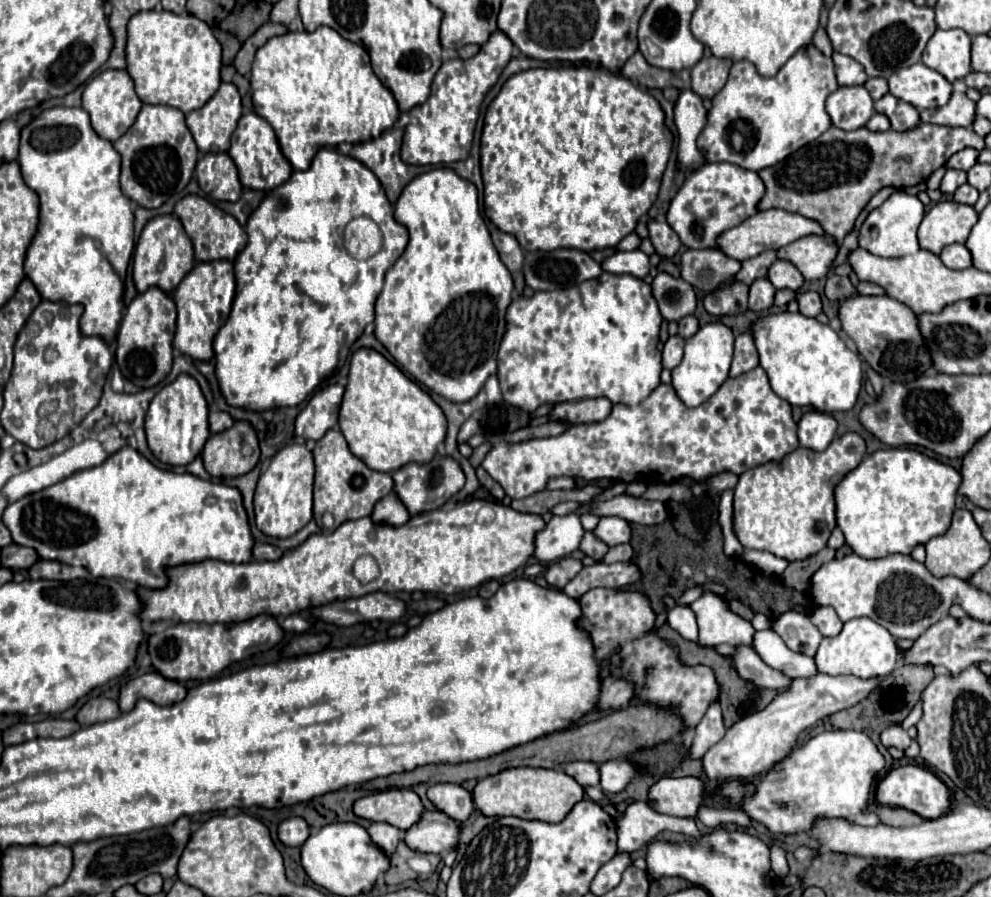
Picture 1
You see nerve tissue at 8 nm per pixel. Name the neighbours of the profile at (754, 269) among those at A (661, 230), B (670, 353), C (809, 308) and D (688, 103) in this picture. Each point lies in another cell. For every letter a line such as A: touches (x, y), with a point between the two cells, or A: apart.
A: apart
B: apart
C: apart
D: apart

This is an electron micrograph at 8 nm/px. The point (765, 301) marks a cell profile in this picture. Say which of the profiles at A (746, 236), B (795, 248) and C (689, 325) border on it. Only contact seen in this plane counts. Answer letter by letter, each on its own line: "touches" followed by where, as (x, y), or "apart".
A: apart
B: apart
C: apart

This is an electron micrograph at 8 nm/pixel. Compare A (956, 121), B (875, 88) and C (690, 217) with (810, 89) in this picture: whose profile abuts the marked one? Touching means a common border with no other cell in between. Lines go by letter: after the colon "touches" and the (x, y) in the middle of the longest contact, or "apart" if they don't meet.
A: apart
B: apart
C: touches (733, 163)

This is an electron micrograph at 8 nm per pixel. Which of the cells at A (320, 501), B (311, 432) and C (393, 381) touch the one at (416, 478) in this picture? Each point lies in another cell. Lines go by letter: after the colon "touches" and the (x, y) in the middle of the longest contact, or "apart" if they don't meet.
A: touches (393, 481)
B: apart
C: touches (416, 462)

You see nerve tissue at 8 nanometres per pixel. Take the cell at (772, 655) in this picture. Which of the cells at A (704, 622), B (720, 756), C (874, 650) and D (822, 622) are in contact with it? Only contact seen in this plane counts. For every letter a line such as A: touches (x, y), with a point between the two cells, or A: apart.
A: touches (752, 638)
B: touches (804, 677)
C: touches (815, 664)
D: apart

